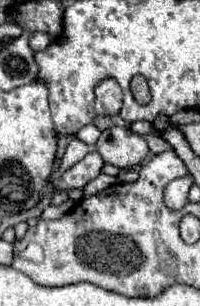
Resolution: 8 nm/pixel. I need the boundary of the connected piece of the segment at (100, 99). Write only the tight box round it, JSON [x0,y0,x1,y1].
[94,77,122,115]

